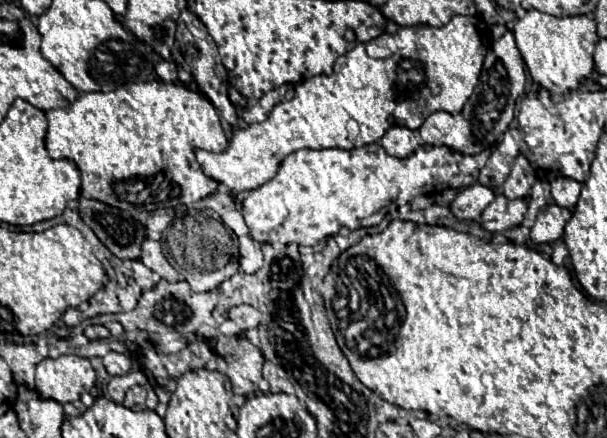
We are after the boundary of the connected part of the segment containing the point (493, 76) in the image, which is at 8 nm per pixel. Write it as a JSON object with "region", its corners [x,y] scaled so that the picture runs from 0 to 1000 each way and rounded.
{"region":[[[832,73],[822,91],[812,96],[809,114],[799,119],[796,164],[789,174],[789,192],[783,196],[779,219],[769,228],[756,260],[740,256],[713,256],[700,269],[690,292],[690,311],[697,329],[707,333],[736,333],[743,347],[756,352],[792,352],[796,342],[815,333],[822,315],[845,283],[845,247],[848,228],[862,215],[865,201],[865,155],[862,132],[852,114],[842,73]]]}

